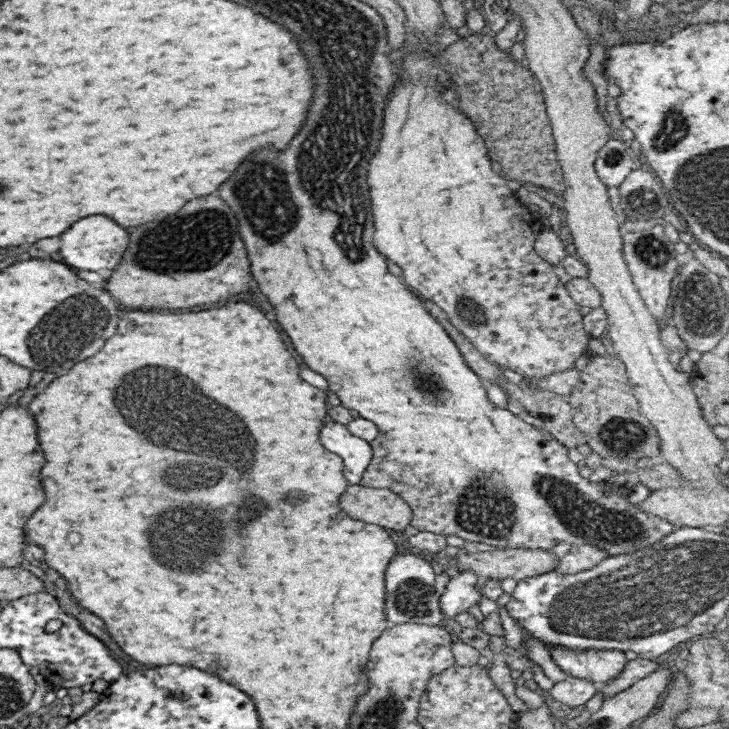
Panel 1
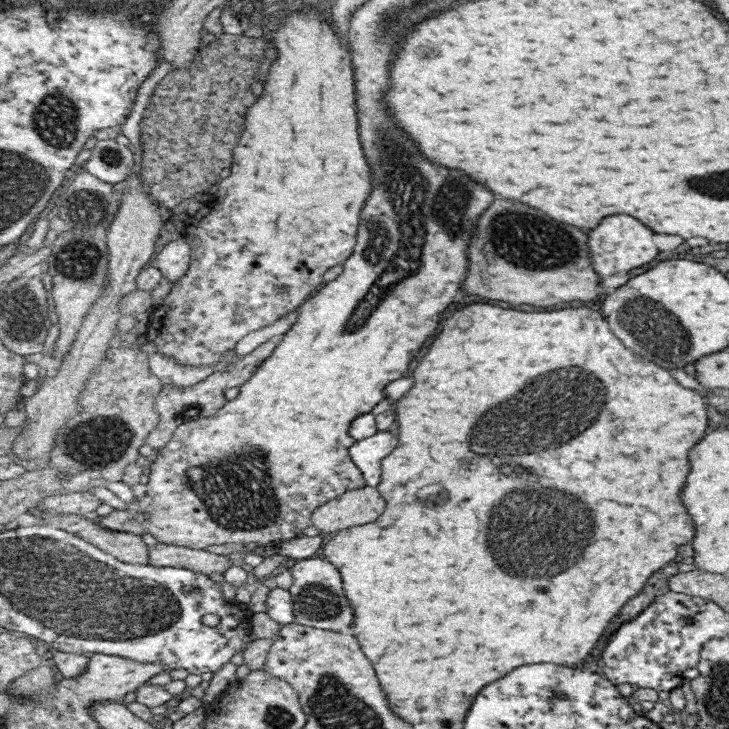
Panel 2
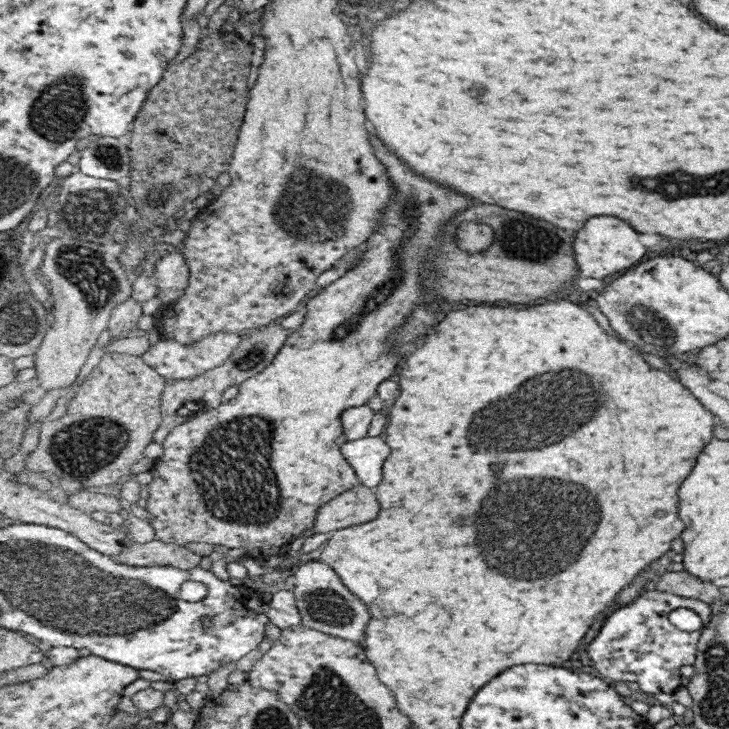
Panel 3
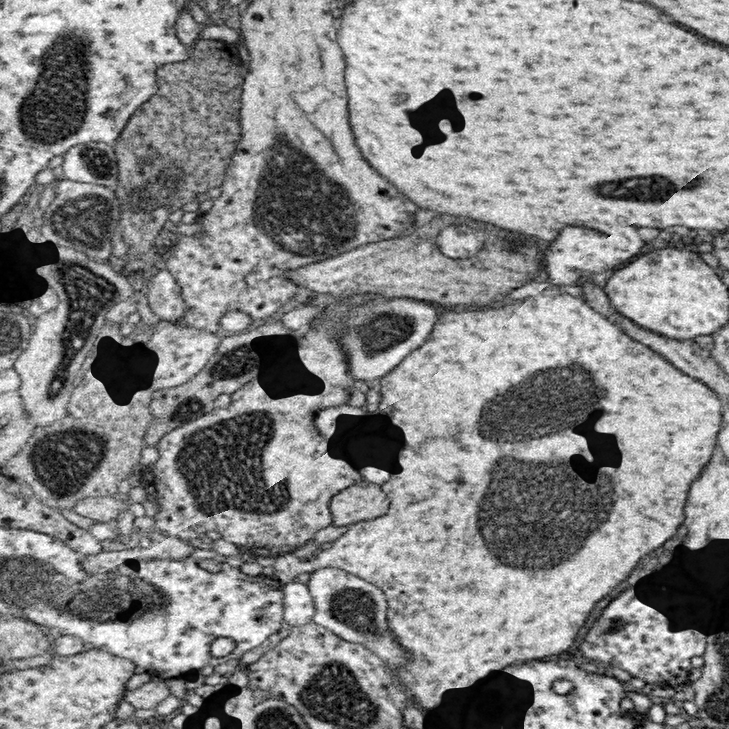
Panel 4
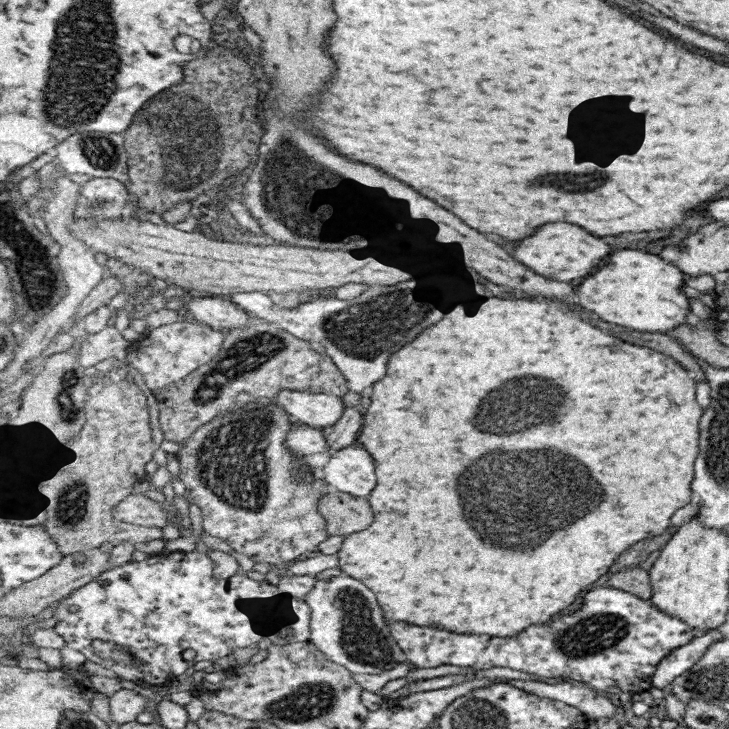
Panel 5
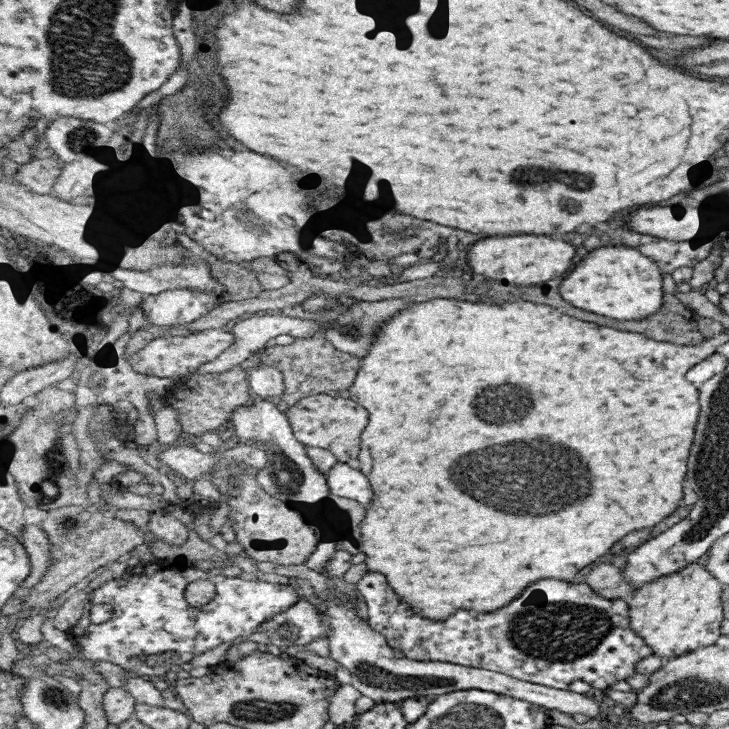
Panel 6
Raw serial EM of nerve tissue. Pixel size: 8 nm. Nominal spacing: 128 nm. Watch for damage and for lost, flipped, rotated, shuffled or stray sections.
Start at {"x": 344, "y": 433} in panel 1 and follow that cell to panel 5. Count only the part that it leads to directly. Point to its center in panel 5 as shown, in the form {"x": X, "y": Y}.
{"x": 352, "y": 471}

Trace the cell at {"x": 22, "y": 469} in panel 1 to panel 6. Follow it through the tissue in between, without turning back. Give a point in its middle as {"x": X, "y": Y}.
{"x": 680, "y": 613}

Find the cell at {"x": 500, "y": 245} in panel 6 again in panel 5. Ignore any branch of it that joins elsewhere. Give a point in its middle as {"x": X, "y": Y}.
{"x": 567, "y": 252}

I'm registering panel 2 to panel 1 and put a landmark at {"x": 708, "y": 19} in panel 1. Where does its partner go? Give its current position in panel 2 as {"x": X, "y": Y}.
{"x": 20, "y": 19}

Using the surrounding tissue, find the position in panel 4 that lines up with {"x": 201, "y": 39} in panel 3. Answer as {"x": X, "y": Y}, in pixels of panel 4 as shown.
{"x": 191, "y": 45}

